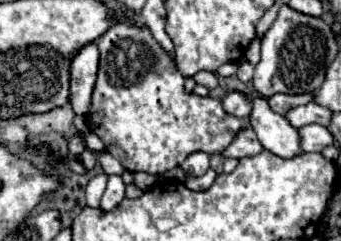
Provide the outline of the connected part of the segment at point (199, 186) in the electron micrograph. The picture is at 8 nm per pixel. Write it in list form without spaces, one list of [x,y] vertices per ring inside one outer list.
[[[209,169],[209,171],[207,171],[205,175],[201,175],[201,177],[187,177],[185,185],[187,185],[191,191],[205,191],[205,189],[209,189],[209,187],[213,185],[215,177],[217,177],[217,173],[215,173],[213,169]]]

